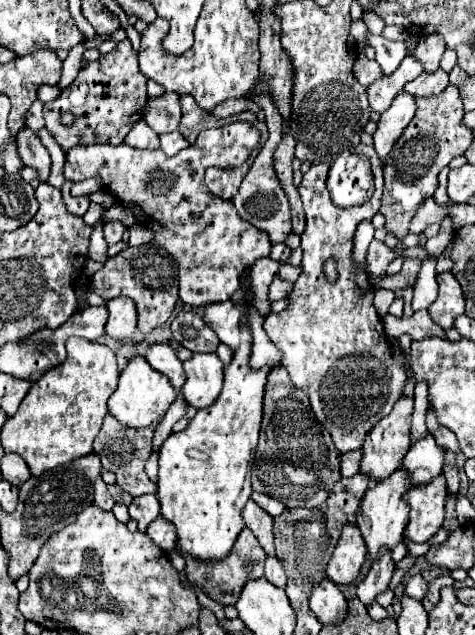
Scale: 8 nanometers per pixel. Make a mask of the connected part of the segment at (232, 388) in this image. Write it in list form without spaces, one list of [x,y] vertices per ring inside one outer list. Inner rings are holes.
[[[244,318],[240,324],[240,346],[232,362],[224,366],[224,386],[216,404],[198,410],[182,432],[170,434],[158,454],[162,516],[176,526],[180,550],[204,560],[224,558],[246,526],[242,508],[252,494],[250,460],[258,446],[264,386],[270,372],[268,366],[264,370],[250,368],[250,348],[252,334]],[[192,457],[204,462],[194,462]]]

